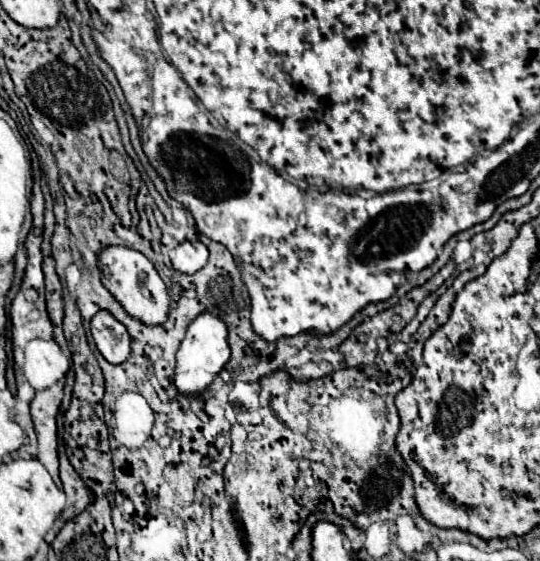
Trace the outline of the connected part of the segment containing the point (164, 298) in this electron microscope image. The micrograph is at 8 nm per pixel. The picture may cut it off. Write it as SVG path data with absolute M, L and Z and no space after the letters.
M106 247L100 253L102 283L124 307L124 311L144 325L162 325L170 313L170 295L154 265L138 251L128 247Z

